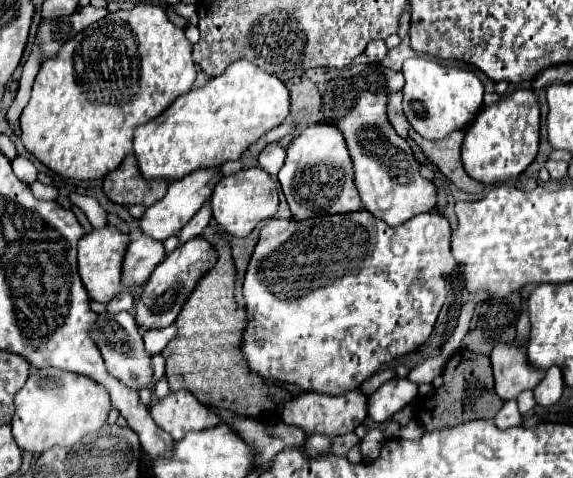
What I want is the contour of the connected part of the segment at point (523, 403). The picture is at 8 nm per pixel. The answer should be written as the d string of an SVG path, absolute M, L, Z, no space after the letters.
M522 391L520 395L518 395L518 399L516 399L516 403L518 403L518 411L524 415L526 411L530 411L534 405L536 405L536 401L534 401L534 395L532 395L532 391Z

